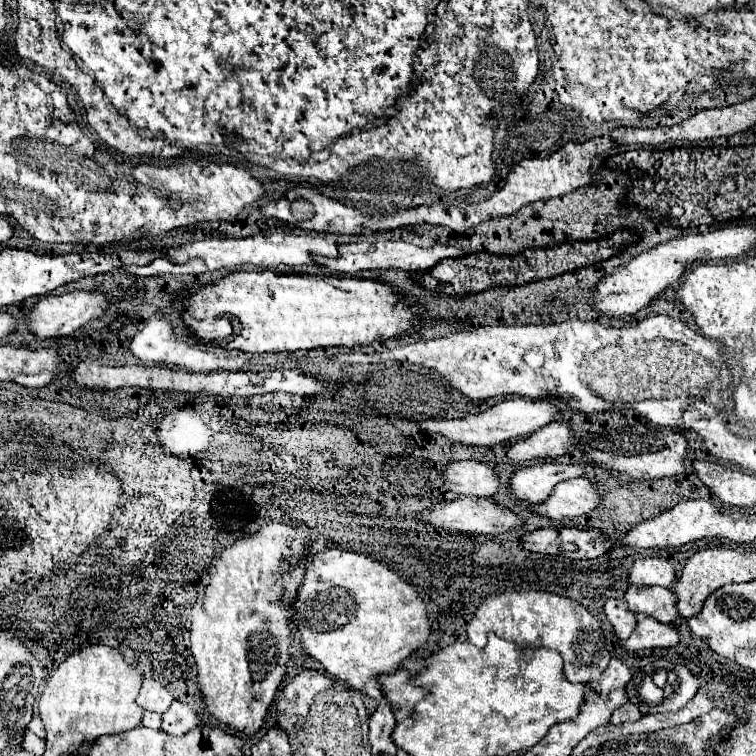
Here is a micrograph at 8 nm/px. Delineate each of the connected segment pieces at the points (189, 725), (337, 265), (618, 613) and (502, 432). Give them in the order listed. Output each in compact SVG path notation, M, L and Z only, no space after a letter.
M174 701L170 705L170 709L162 715L162 725L160 729L168 735L174 735L174 737L180 737L182 733L188 733L190 729L194 729L198 725L198 717L196 713L186 705L186 703L180 703L180 701Z
M360 241L360 243L338 243L338 257L332 259L332 257L322 257L322 255L316 255L314 257L314 263L318 267L324 267L332 273L358 273L358 271L364 271L364 269L388 269L388 267L394 267L394 269L402 269L402 271L408 271L408 273L418 273L418 271L426 271L430 267L434 267L434 263L446 259L446 257L464 257L466 253L462 249L456 249L456 247L448 247L448 245L434 245L432 249L420 249L412 243L404 243L404 241L376 241L376 243L366 243L366 241Z
M608 599L604 603L604 613L606 613L608 621L614 625L618 639L624 641L624 639L628 639L634 633L634 629L636 629L636 615L632 615L628 611L626 601L622 601L622 599Z
M508 399L498 401L494 407L466 417L466 419L424 419L418 421L418 427L426 431L428 435L442 435L452 443L460 445L476 445L476 447L494 447L498 443L510 441L512 437L528 437L530 433L536 433L540 427L548 425L552 419L560 417L558 409L548 401L530 401L530 399Z

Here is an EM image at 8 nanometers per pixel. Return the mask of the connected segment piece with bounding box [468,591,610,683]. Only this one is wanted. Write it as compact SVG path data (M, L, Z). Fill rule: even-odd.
M512 591L488 597L468 625L468 641L478 649L484 649L486 635L496 633L500 639L514 641L522 649L548 647L560 651L564 659L564 677L576 683L598 681L608 667L610 653L606 649L606 639L602 639L602 629L582 605L568 597L544 593L544 591Z

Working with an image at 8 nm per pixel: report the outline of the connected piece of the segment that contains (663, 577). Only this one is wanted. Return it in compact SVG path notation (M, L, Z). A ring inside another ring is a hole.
M658 557L638 559L630 571L630 583L636 587L660 585L660 587L670 589L674 581L676 581L674 565L670 561L658 559Z

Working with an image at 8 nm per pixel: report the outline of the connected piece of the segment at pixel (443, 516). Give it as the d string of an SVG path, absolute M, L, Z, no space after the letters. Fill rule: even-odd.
M458 497L450 503L442 503L440 507L434 509L424 509L420 513L416 513L418 521L422 521L424 525L430 525L434 533L450 533L450 535L480 535L480 533L506 533L514 527L524 527L524 521L518 519L516 513L512 513L510 509L496 505L490 499L478 497L478 501L474 501L472 497Z

